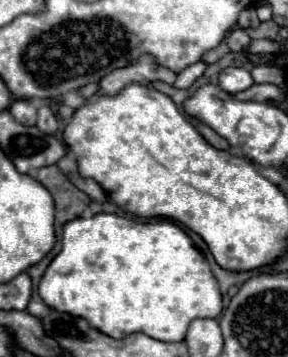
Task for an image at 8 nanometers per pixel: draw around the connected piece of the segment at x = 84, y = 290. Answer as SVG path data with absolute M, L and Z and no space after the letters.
M97 213L93 215L91 219L73 219L69 221L65 227L63 227L63 247L61 247L61 253L49 263L41 283L39 283L39 297L43 299L43 303L51 309L57 309L61 313L69 313L69 315L75 315L75 317L83 317L87 319L95 329L99 329L101 333L113 337L113 339L121 339L121 337L127 337L131 333L145 333L153 339L159 339L159 341L183 341L185 333L187 333L187 327L193 319L197 317L219 317L221 309L223 309L223 301L221 301L221 291L219 291L219 283L217 279L213 277L211 273L211 267L207 263L207 259L203 257L203 253L193 245L191 237L181 229L177 227L175 223L171 221L157 221L157 223L137 223L137 221L131 221L131 219L125 219L125 217L119 217L119 215L111 215L111 213Z

